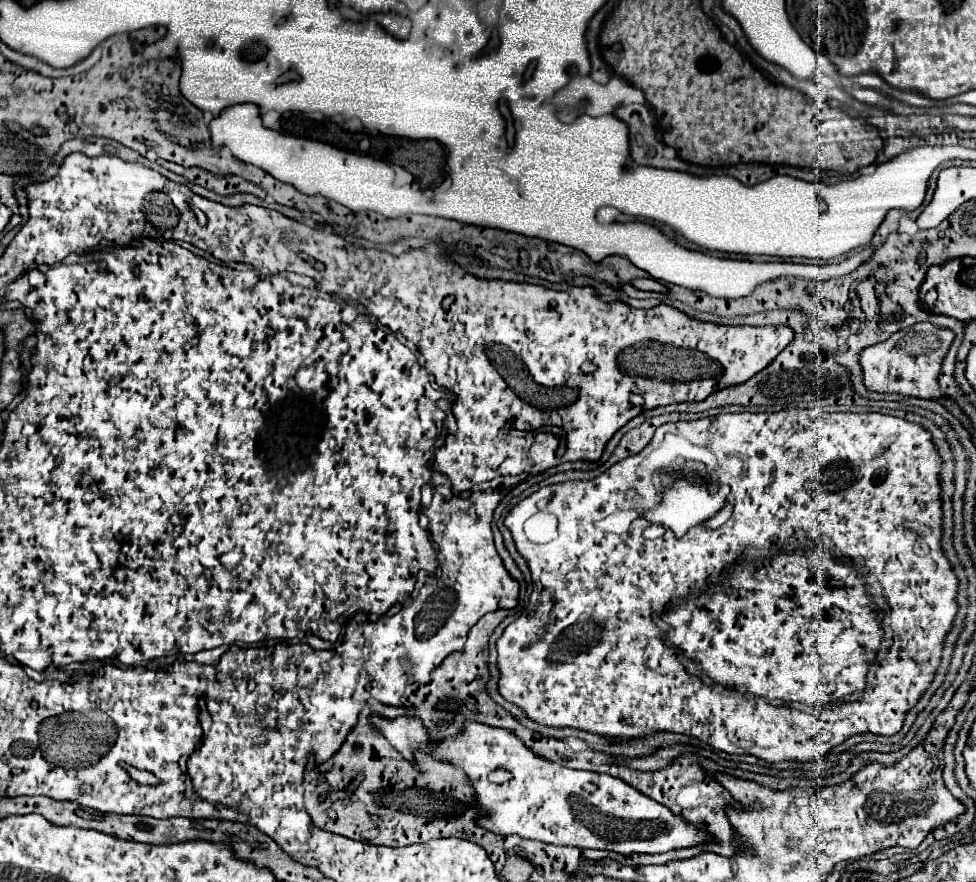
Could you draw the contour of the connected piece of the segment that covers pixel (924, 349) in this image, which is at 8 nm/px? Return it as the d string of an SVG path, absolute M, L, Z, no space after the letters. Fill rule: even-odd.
M918 322L908 330L900 330L886 342L874 344L860 354L864 368L864 384L872 392L894 392L920 398L946 398L938 386L942 360L954 342L954 332L930 322Z

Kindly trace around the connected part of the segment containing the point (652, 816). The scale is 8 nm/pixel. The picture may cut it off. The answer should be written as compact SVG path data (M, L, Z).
M372 716L372 726L378 728L378 730L384 734L384 738L386 738L406 760L410 760L410 762L412 762L412 752L414 752L418 746L426 744L426 746L430 746L430 752L434 754L434 758L438 758L438 760L448 760L448 762L452 762L454 766L462 768L462 770L468 774L468 778L470 778L470 782L472 782L472 786L474 786L474 790L476 790L476 800L478 800L478 804L480 804L484 810L490 812L486 818L482 818L482 826L486 826L486 830L490 830L490 832L496 832L496 834L518 834L518 836L522 836L522 838L540 840L540 842L548 842L548 844L556 844L556 846L578 846L578 848L610 850L610 852L626 854L626 856L628 856L628 854L638 854L638 852L640 852L640 854L642 854L642 852L644 852L644 854L658 854L658 852L670 852L670 850L676 850L676 848L690 848L690 846L698 846L698 844L706 844L706 842L716 842L716 838L714 838L712 834L708 834L706 830L700 830L700 828L688 824L682 816L672 814L666 806L654 802L652 798L644 796L642 792L638 792L636 788L628 786L626 782L622 782L622 780L618 780L618 778L614 778L614 776L608 776L608 774L596 774L596 772L586 772L586 770L572 770L572 768L564 768L564 766L560 766L560 764L554 764L554 762L550 762L550 760L538 758L536 754L532 754L532 752L520 742L518 736L514 736L514 734L510 734L510 732L506 732L506 730L498 730L498 728L492 728L492 726L486 726L486 724L478 724L478 722L468 722L468 724L464 726L464 730L462 730L462 736L454 736L454 738L448 738L446 742L434 742L434 744L430 744L430 740L426 738L426 730L422 730L422 722L418 722L418 718L384 720L384 718L380 718L380 716Z

